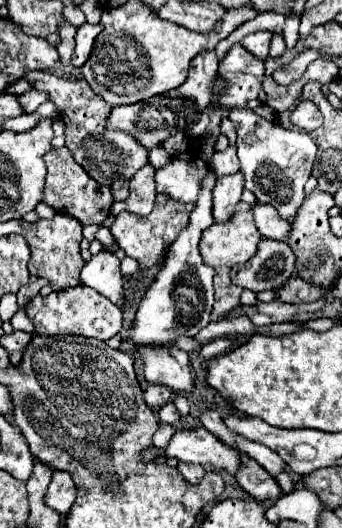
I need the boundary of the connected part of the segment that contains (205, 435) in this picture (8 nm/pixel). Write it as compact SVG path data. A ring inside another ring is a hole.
M178 429L172 439L168 441L168 447L164 449L164 457L174 457L178 461L186 463L200 463L200 465L212 465L218 469L226 469L228 473L236 473L236 467L240 465L238 453L224 447L208 429Z

